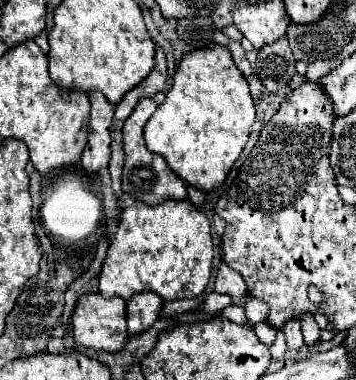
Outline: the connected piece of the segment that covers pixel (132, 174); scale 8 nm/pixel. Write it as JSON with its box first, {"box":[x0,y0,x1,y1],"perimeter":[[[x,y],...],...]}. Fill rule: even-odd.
{"box":[123,98,187,204],"perimeter":[[[141,98],[131,112],[131,116],[123,124],[123,142],[125,142],[125,166],[123,166],[123,192],[129,194],[131,198],[145,202],[145,204],[157,204],[163,202],[165,198],[175,198],[175,200],[185,200],[187,190],[185,182],[173,174],[173,170],[167,166],[165,158],[161,158],[155,152],[149,152],[143,140],[143,126],[151,118],[151,114],[157,110],[157,102],[153,98]]]}

